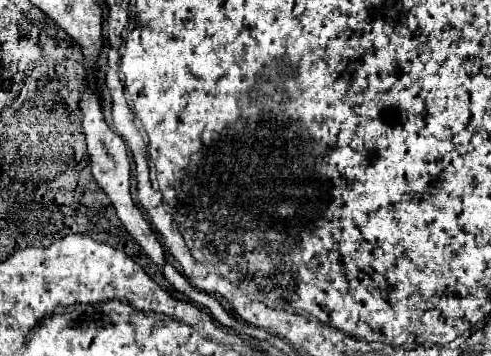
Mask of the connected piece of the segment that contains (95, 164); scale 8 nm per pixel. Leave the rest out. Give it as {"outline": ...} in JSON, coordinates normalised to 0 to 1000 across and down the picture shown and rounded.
{"outline":[[[173,225],[173,242],[165,247],[165,275],[161,275],[161,309],[165,309],[165,337],[169,337],[169,371],[177,388],[177,427],[181,427],[181,449],[185,449],[185,483],[193,511],[210,528],[210,539],[222,551],[226,573],[238,590],[242,618],[251,624],[255,646],[271,663],[271,674],[295,702],[295,713],[320,742],[332,747],[328,736],[336,736],[336,713],[332,713],[332,691],[320,669],[320,657],[312,652],[308,629],[291,612],[291,601],[283,596],[283,584],[271,573],[267,545],[263,545],[263,444],[259,444],[259,421],[255,421],[255,399],[214,348],[210,320],[206,320],[206,292],[202,292],[202,264],[193,253],[185,253],[181,230]]]}

